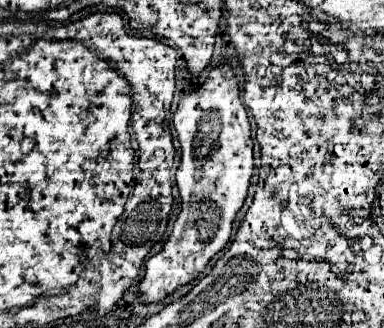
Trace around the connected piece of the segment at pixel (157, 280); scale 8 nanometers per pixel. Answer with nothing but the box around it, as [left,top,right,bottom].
[139,65,254,303]

